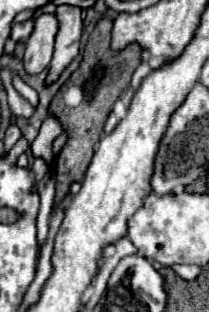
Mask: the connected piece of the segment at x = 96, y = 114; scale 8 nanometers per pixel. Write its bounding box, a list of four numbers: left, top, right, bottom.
[51,21,141,203]

